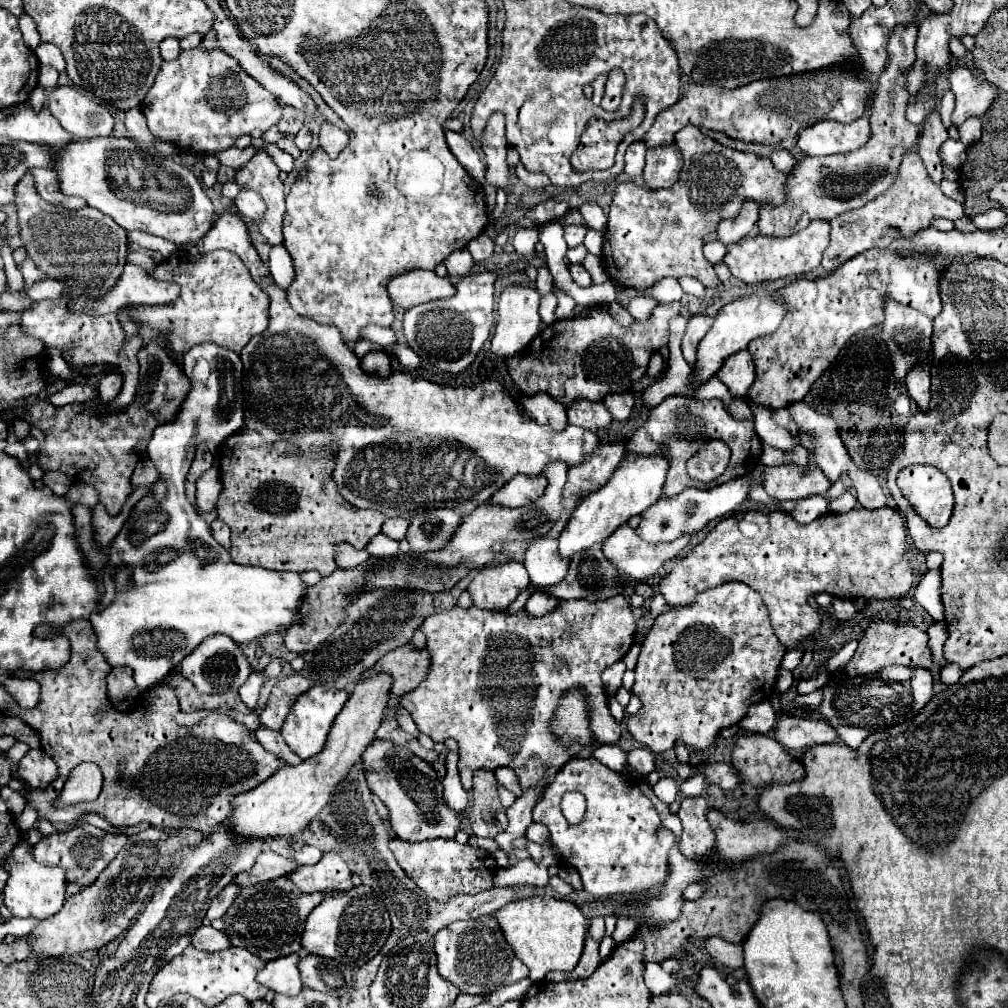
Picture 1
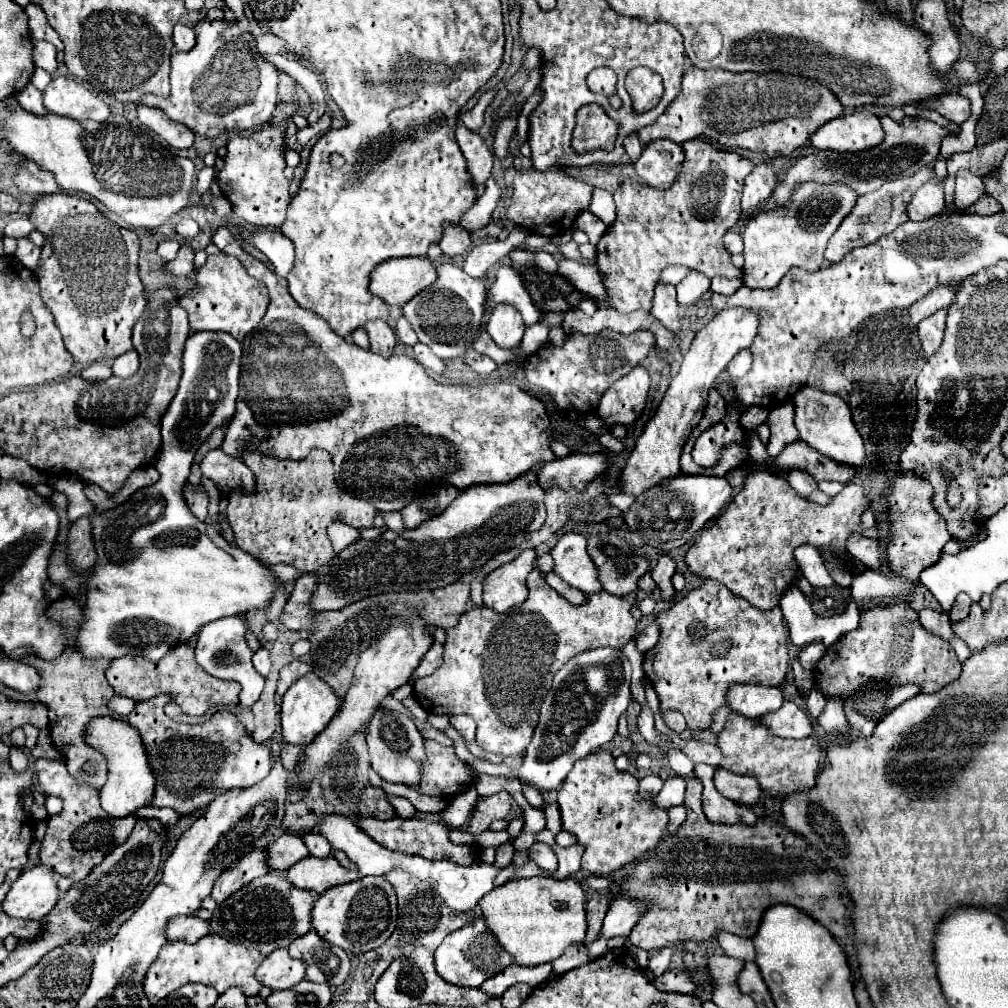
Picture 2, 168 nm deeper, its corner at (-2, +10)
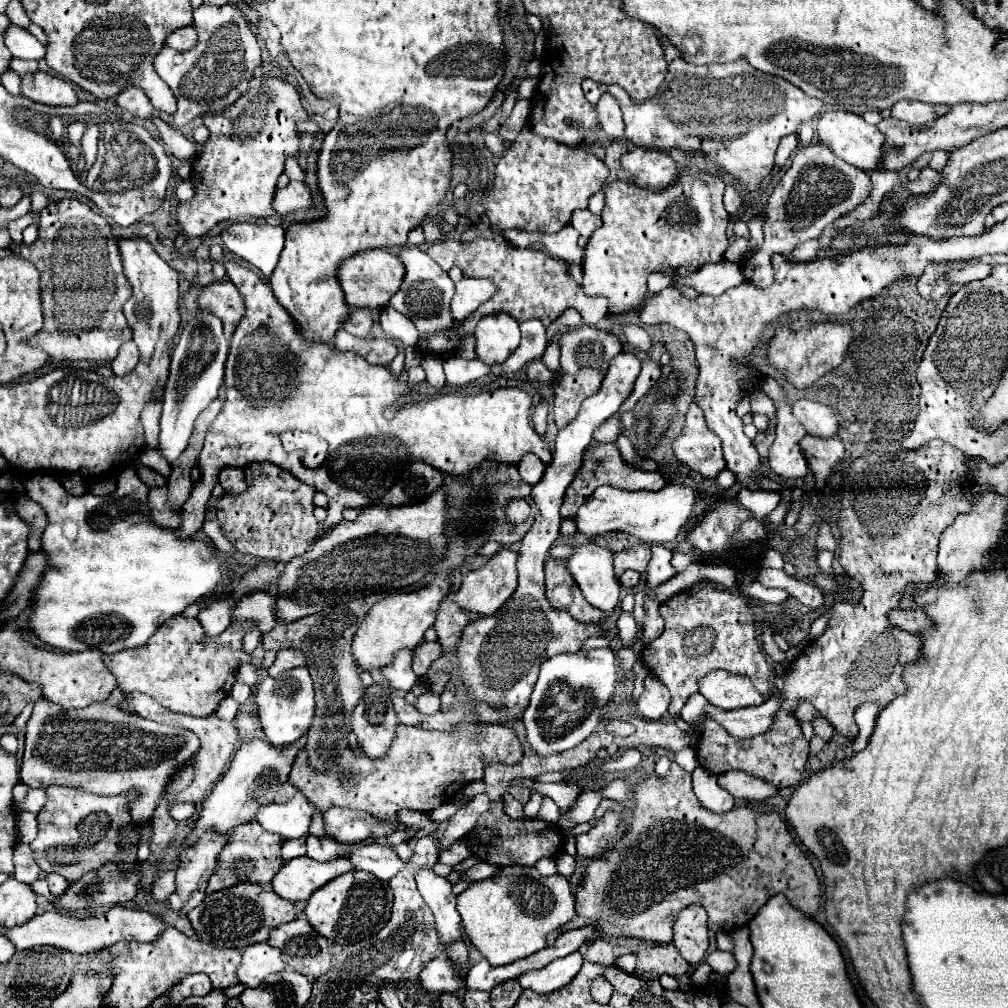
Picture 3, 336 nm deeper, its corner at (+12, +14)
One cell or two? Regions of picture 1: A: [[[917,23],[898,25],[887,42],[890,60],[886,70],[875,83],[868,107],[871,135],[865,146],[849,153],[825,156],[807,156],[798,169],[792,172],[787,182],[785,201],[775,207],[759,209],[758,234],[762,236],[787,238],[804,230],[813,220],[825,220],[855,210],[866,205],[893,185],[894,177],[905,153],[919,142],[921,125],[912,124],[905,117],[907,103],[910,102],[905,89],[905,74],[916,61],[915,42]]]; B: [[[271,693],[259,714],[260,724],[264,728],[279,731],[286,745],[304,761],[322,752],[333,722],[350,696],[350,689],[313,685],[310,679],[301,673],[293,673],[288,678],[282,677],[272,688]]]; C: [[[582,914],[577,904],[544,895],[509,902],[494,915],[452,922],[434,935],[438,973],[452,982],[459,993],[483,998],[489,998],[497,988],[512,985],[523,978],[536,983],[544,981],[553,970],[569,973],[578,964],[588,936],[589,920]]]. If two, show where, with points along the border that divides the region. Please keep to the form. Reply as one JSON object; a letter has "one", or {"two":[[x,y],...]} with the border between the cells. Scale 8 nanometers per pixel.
{"A":"one","B":{"two":[[313,687],[307,689],[293,702],[279,731]]},"C":{"two":[[494,915],[506,942],[527,968],[528,977]]}}

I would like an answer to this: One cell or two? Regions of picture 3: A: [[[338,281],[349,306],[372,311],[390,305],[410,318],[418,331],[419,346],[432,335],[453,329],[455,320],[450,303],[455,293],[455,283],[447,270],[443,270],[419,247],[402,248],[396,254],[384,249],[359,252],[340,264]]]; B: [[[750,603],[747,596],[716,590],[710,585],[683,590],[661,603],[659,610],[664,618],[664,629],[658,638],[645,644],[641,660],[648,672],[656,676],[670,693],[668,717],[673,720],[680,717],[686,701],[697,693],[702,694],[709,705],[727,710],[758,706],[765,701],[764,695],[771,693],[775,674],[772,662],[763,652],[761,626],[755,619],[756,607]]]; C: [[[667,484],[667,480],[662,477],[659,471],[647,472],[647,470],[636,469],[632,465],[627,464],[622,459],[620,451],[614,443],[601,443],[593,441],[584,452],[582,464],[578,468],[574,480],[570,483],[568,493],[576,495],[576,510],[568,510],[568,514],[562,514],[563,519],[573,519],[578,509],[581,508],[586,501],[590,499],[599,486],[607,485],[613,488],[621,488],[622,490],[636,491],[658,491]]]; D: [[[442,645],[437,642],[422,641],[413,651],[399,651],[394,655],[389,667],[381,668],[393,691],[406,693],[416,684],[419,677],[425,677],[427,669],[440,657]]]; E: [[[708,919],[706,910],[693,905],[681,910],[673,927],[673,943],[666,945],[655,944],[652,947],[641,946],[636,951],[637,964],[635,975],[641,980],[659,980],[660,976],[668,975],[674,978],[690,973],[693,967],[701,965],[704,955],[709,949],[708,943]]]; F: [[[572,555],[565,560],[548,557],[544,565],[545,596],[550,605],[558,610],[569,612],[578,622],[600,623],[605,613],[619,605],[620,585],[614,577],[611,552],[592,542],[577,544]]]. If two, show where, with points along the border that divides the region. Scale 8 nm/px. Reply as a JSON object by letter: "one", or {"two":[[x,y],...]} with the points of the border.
{"A":{"two":[[397,253],[403,265],[404,274],[398,289],[389,298],[389,304]]},"B":{"two":[[699,692],[698,683],[713,669],[723,668],[743,673],[763,695]]},"C":"one","D":{"two":[[413,651],[410,667],[418,677]]},"E":{"two":[[673,943],[679,955],[691,968]]},"F":{"two":[[565,560],[565,570],[577,585],[581,594],[595,607],[605,612]]}}

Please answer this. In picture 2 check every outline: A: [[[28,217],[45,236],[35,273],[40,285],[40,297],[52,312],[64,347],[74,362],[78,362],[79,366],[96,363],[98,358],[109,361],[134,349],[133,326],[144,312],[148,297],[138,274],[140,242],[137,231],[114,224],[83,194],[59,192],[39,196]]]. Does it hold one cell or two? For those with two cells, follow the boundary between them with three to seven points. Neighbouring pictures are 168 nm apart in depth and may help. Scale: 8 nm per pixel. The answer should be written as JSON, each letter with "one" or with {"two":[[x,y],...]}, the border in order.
{"A":"one"}

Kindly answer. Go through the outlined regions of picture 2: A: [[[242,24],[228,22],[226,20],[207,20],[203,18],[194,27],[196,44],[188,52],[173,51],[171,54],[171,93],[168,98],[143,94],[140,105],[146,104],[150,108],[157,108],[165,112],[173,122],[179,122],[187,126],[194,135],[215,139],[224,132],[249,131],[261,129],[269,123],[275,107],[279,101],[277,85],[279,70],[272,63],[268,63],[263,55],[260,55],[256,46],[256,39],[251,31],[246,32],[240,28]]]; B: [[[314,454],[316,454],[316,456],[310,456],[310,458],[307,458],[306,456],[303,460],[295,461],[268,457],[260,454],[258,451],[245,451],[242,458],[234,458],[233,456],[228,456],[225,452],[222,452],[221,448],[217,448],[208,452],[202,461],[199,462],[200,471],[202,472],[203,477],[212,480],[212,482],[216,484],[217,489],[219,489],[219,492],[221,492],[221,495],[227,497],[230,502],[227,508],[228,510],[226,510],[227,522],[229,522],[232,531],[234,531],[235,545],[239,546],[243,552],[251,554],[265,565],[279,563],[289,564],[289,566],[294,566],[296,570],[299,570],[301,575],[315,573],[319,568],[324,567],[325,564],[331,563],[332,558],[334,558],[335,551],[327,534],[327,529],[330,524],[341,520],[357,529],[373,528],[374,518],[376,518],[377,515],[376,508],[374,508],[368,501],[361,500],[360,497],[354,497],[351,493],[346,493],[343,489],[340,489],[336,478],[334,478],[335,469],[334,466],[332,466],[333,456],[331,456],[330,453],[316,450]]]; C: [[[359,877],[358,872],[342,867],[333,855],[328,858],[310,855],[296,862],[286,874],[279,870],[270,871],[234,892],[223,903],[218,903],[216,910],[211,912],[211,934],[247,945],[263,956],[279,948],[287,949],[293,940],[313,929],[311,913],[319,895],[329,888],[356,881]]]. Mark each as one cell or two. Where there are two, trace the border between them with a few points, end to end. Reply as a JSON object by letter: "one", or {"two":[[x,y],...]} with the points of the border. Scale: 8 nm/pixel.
{"A":"one","B":{"two":[[241,458],[255,479],[256,490],[233,491],[227,497]]},"C":{"two":[[286,874],[284,876],[295,887],[316,891],[319,894]]}}

